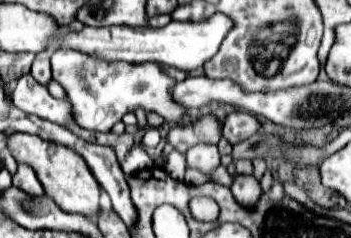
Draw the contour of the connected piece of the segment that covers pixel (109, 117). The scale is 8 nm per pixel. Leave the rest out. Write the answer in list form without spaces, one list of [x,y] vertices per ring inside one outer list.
[[[58,48],[52,58],[52,78],[60,82],[66,90],[68,100],[72,102],[72,116],[74,122],[86,130],[94,132],[108,132],[116,122],[122,120],[124,114],[136,112],[144,108],[146,112],[160,114],[170,124],[182,124],[188,108],[180,106],[172,98],[172,88],[176,80],[168,76],[160,64],[156,62],[108,62],[96,56],[88,56],[84,52],[72,48]]]

